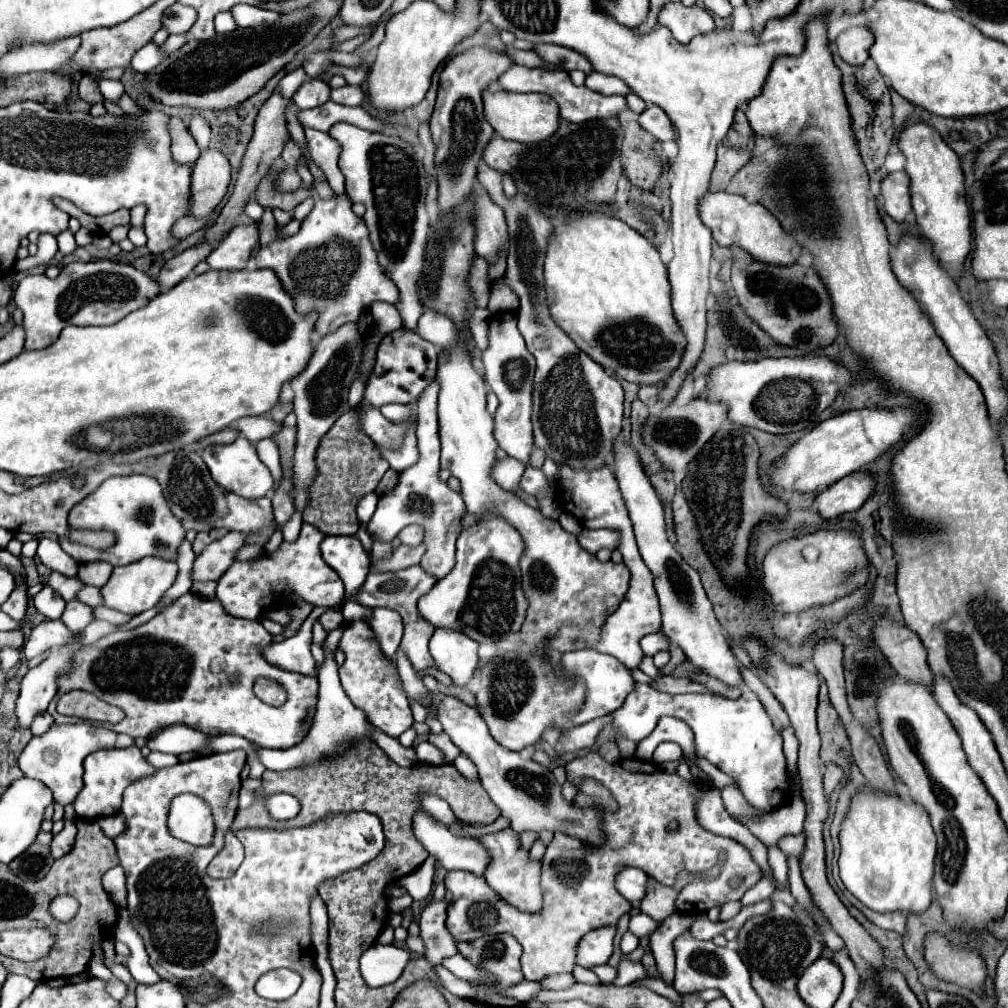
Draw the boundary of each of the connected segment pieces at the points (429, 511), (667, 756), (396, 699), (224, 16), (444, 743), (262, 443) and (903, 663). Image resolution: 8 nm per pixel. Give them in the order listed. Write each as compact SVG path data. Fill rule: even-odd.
M436 378L428 384L428 388L418 398L418 416L416 416L416 436L418 436L418 450L420 460L402 470L398 474L398 484L378 500L378 508L368 524L368 534L380 542L390 542L399 532L410 524L418 524L424 528L424 544L426 554L422 558L422 568L434 576L436 580L444 578L454 568L454 554L456 554L456 538L462 532L462 516L466 512L464 500L458 492L454 492L446 482L440 480L440 434L438 434L438 392L440 384Z
M662 742L658 745L653 754L653 761L662 764L667 761L679 761L682 758L682 748L674 742Z
M362 620L346 622L338 648L346 656L340 668L340 682L346 696L352 700L354 706L364 708L364 712L368 714L368 720L376 728L380 728L388 736L398 738L402 732L406 732L414 724L414 718L412 718L412 710L408 708L408 698L400 686L396 664L384 656L380 642L376 638L376 632L370 628L368 622L362 622Z
M220 12L216 16L216 32L226 34L228 30L234 30L234 28L236 28L236 22L234 22L234 18L232 18L230 12Z
M440 732L440 734L430 734L428 736L428 742L432 742L434 746L438 746L444 754L446 754L446 760L452 762L458 754L460 754L460 748L454 746L454 742L450 740L450 736L446 732Z
M264 438L264 440L258 440L256 442L256 450L258 450L258 456L260 460L270 468L272 476L274 476L274 484L278 484L280 480L280 452L278 452L278 446L272 438Z
M880 618L874 624L874 642L904 680L930 686L932 670L926 662L926 650L904 622Z

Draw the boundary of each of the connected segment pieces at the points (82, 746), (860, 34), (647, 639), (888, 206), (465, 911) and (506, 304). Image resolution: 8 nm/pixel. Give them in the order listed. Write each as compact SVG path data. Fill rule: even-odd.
M86 722L80 724L52 724L50 730L42 736L32 736L32 740L26 744L24 752L18 758L20 770L24 772L24 776L28 778L36 778L40 782L44 782L52 792L54 792L54 802L60 806L72 804L78 796L78 792L82 790L82 762L88 754L100 750L100 748L128 748L132 746L134 740L124 736L124 734L116 734L108 728L100 728L100 726L92 726Z
M856 26L856 28L842 32L834 44L844 62L848 62L852 66L862 66L870 58L868 50L870 50L872 42L874 40L872 40L872 34L868 32L868 28Z
M654 632L654 634L646 634L640 640L640 648L644 650L646 656L654 656L660 650L668 650L668 642L666 642L666 638L660 632Z
M906 172L888 174L880 184L880 194L886 214L896 222L904 222L904 218L912 212L908 174Z
M590 752L566 764L568 780L576 786L582 778L594 778L608 784L608 790L620 804L616 814L604 812L602 830L606 844L600 848L590 848L580 844L566 834L554 834L542 858L542 910L522 912L506 904L482 876L470 874L466 870L452 870L446 874L444 884L452 894L448 904L446 926L456 942L472 942L486 934L510 932L524 948L522 972L526 980L540 982L550 974L572 972L576 944L584 934L602 926L616 926L624 912L630 912L628 900L624 900L614 888L614 876L622 866L642 868L649 877L664 886L672 886L680 870L690 870L694 874L704 872L718 864L720 850L726 850L726 862L720 866L720 876L712 882L694 880L680 890L676 898L676 908L684 914L702 914L714 906L722 906L732 900L740 900L746 890L750 890L762 872L756 862L752 862L750 852L732 838L716 836L704 830L696 822L696 788L682 780L678 774L668 774L664 768L654 766L638 758L608 764L598 752ZM730 878L744 878L738 890L730 888Z
M500 278L498 282L494 282L494 286L492 286L488 310L490 310L490 312L502 312L502 310L512 310L512 312L514 312L514 310L518 310L516 294L512 294L512 290L510 290L510 286L504 282L504 278Z

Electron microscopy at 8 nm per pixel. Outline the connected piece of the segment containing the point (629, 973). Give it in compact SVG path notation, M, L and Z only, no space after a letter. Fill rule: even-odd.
M626 956L620 960L620 966L618 966L618 978L614 980L616 986L624 986L624 984L632 984L634 980L638 978L646 978L648 976L648 970L644 968L642 962L634 962L634 960L628 960Z

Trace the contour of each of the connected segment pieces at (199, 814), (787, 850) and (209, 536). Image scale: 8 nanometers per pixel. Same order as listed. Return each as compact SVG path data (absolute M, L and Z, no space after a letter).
M182 794L172 800L168 826L172 836L194 846L212 844L214 822L208 804L194 794Z
M796 834L796 836L782 836L778 840L778 848L786 854L786 856L796 856L800 858L806 846L806 834Z
M210 530L210 532L200 532L198 536L196 536L196 540L194 540L194 544L192 544L192 548L194 548L194 552L196 554L200 554L210 542L214 542L214 540L218 540L218 538L222 538L226 534L226 530Z

